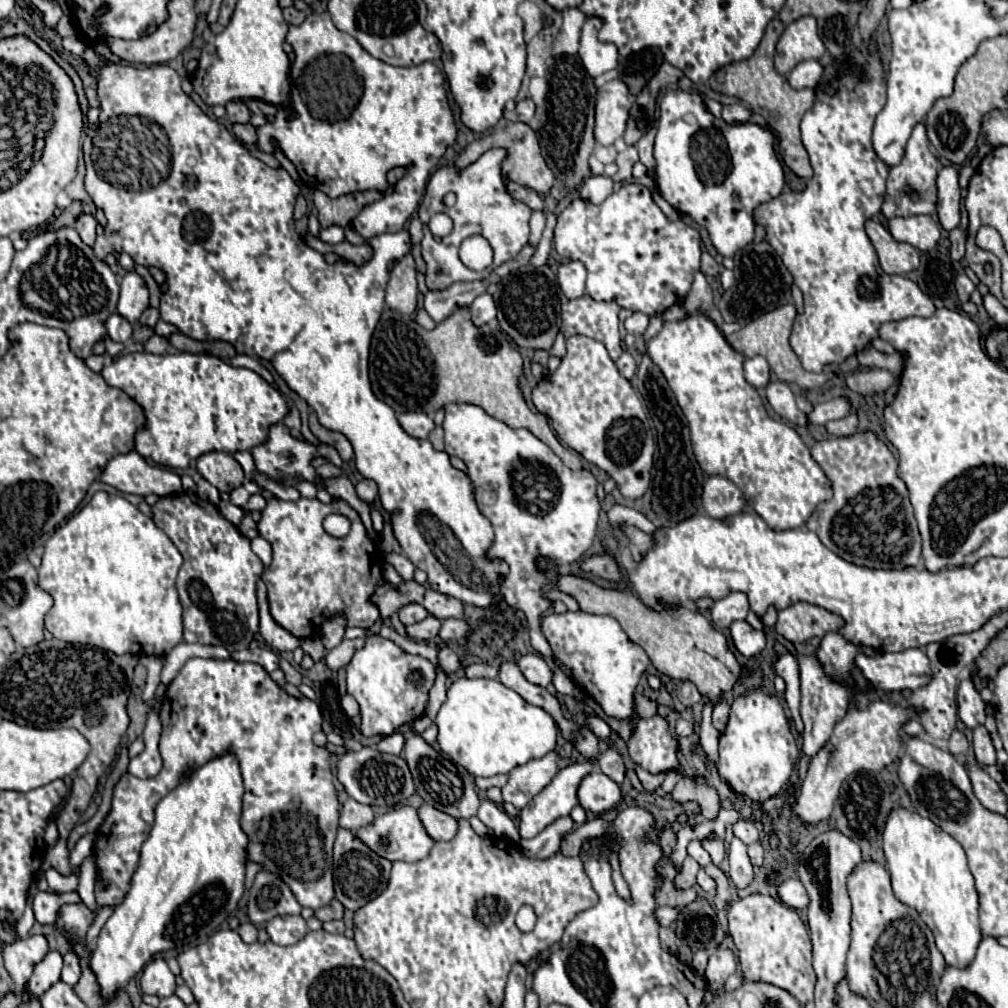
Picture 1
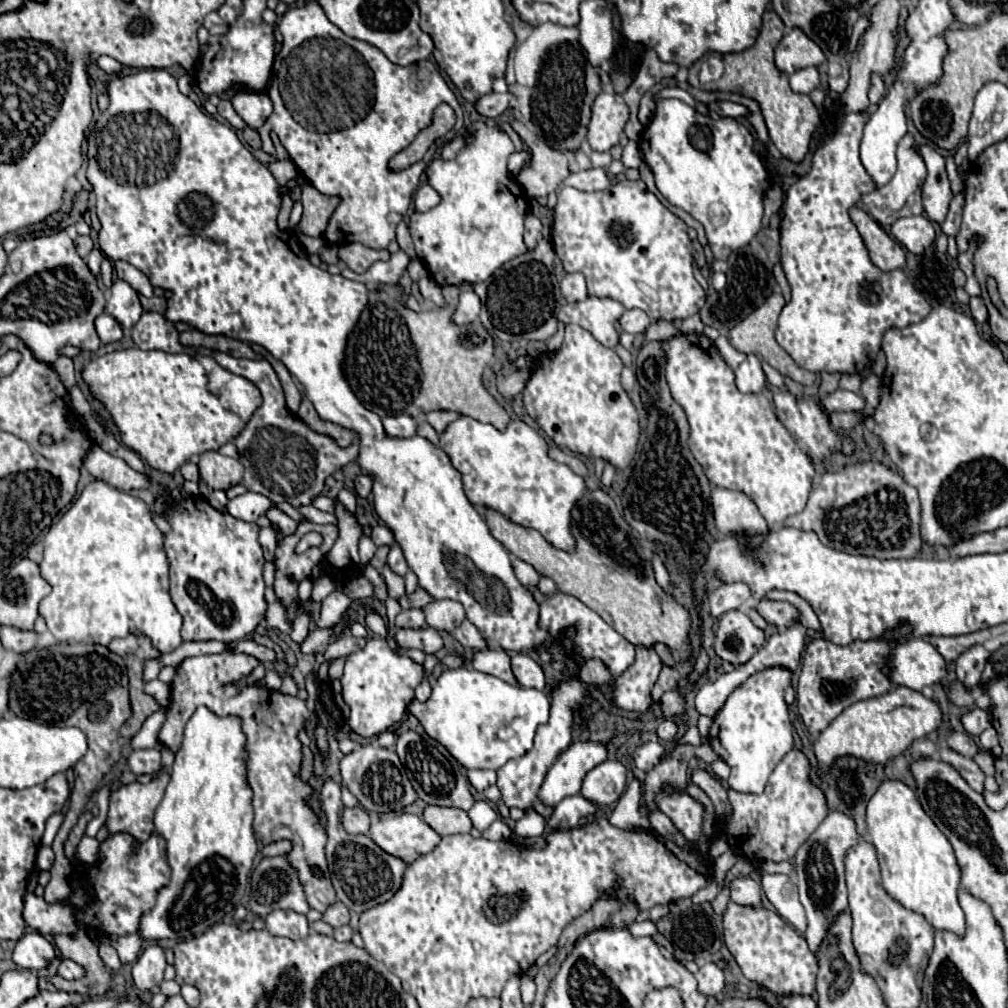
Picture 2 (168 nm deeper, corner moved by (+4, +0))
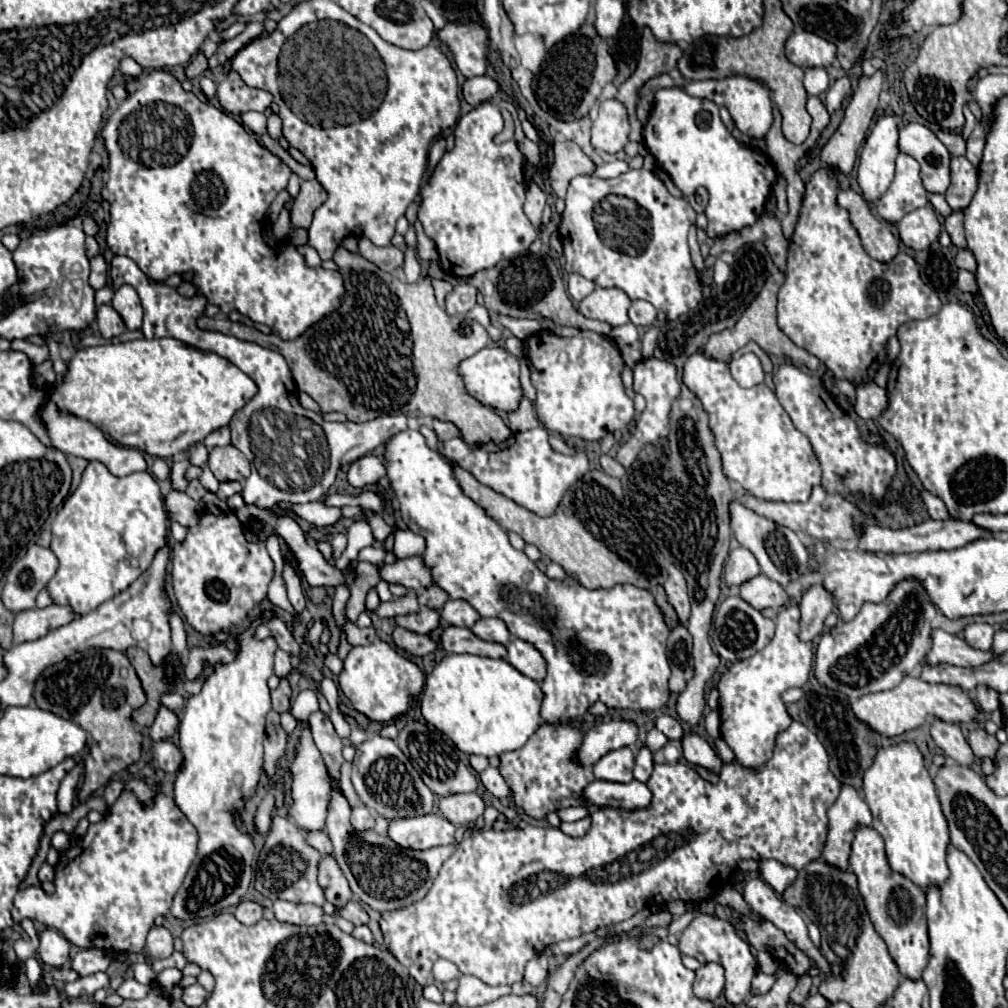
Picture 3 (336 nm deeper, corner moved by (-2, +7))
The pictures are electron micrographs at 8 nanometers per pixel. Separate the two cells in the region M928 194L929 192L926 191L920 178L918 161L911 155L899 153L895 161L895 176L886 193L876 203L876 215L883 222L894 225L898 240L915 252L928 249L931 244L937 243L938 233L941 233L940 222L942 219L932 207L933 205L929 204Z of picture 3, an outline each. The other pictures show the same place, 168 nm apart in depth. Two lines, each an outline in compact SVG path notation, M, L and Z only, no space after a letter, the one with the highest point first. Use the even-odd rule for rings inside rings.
M899 153L895 161L895 176L886 193L876 203L877 216L896 226L904 215L929 205L929 192L920 178L920 165L906 153Z
M925 205L914 209L902 217L902 220L895 226L895 233L898 240L913 251L923 251L930 248L931 244L937 243L940 232L939 214L933 205Z

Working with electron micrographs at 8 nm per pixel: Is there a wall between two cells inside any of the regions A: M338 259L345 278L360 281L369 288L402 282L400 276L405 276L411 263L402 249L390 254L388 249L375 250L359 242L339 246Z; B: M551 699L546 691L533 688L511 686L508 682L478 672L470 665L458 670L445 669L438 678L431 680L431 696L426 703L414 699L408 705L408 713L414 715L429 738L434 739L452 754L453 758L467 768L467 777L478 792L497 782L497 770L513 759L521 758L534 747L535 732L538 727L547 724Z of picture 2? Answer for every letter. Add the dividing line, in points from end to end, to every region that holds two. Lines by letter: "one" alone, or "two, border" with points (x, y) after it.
A: two, border (391, 254), (386, 260), (374, 261), (362, 273), (355, 273), (342, 261), (339, 261)
B: two, border (467, 770), (473, 768), (496, 770)

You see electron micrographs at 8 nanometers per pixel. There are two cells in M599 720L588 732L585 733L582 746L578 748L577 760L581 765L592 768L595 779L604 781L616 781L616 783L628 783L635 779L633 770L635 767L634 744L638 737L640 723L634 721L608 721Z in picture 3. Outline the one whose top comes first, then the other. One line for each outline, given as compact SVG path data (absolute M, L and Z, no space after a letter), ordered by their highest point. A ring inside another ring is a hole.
M599 720L585 733L582 746L578 748L577 760L581 765L593 768L601 757L609 751L631 746L634 748L638 737L640 723L634 721L608 721Z
M631 746L609 751L593 766L595 779L616 781L616 783L632 781L635 779L633 777L635 754L636 752Z

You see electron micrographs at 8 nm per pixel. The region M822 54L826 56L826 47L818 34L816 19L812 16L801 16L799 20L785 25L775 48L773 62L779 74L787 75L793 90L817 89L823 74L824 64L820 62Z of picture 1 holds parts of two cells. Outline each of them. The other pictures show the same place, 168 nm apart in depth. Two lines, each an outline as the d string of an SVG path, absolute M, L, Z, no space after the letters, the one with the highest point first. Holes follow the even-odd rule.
M801 16L799 20L785 25L784 32L780 35L775 48L773 62L779 74L787 75L795 66L805 60L822 60L820 57L822 54L826 56L826 47L818 34L816 19L812 16Z
M805 60L795 66L787 80L793 90L805 90L805 88L817 89L819 80L823 74L824 64L816 60Z

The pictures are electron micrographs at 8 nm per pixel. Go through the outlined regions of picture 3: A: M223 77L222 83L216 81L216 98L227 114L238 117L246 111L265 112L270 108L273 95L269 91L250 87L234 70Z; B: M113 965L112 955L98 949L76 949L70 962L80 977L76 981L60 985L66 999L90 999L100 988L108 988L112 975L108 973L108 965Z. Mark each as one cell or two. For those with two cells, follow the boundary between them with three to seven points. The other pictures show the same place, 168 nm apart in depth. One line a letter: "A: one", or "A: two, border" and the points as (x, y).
A: one
B: two, border (107, 972), (99, 970), (80, 976)

